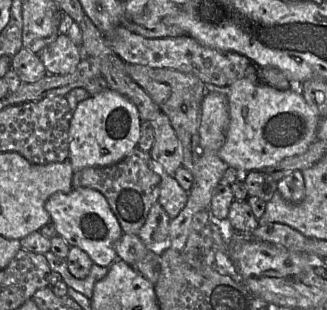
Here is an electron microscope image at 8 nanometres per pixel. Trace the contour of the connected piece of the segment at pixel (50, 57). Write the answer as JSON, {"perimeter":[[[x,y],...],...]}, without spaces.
{"perimeter":[[[59,33],[57,38],[44,47],[40,54],[47,74],[66,75],[75,70],[84,58],[82,49],[67,34]]]}

